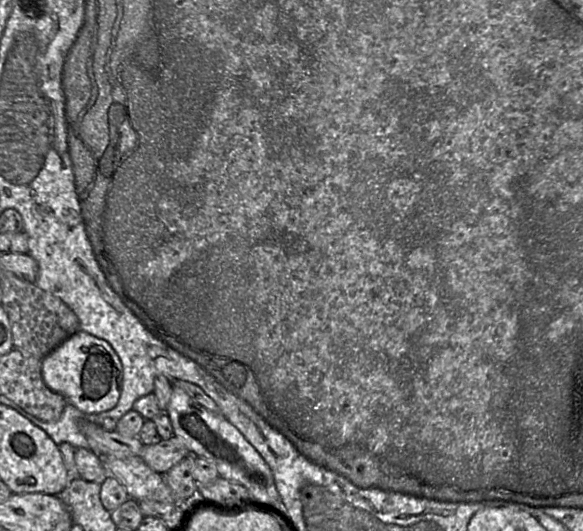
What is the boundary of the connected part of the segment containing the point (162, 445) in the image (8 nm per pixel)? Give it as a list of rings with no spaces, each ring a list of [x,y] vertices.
[[[173,435],[156,444],[144,445],[140,457],[152,470],[164,474],[189,454],[183,440]]]

